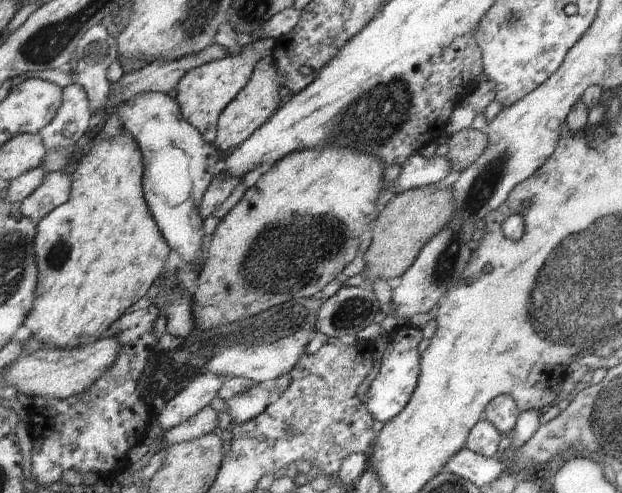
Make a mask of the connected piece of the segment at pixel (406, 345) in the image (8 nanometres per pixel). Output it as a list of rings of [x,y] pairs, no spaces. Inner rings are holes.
[[[408,321],[404,324],[405,328],[395,330],[393,342],[390,341],[387,350],[382,353],[380,371],[369,384],[365,398],[361,399],[371,416],[384,424],[405,411],[420,381],[422,354],[419,354],[419,344],[423,340],[423,332],[419,328],[413,328]]]

